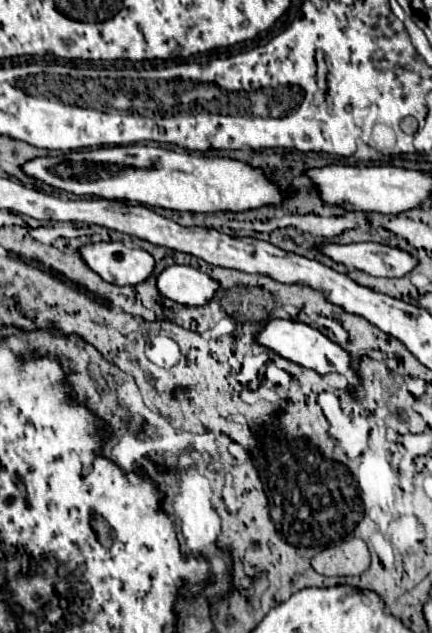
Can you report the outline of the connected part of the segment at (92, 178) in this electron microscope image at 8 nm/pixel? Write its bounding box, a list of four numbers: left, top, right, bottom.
[22,146,282,212]

